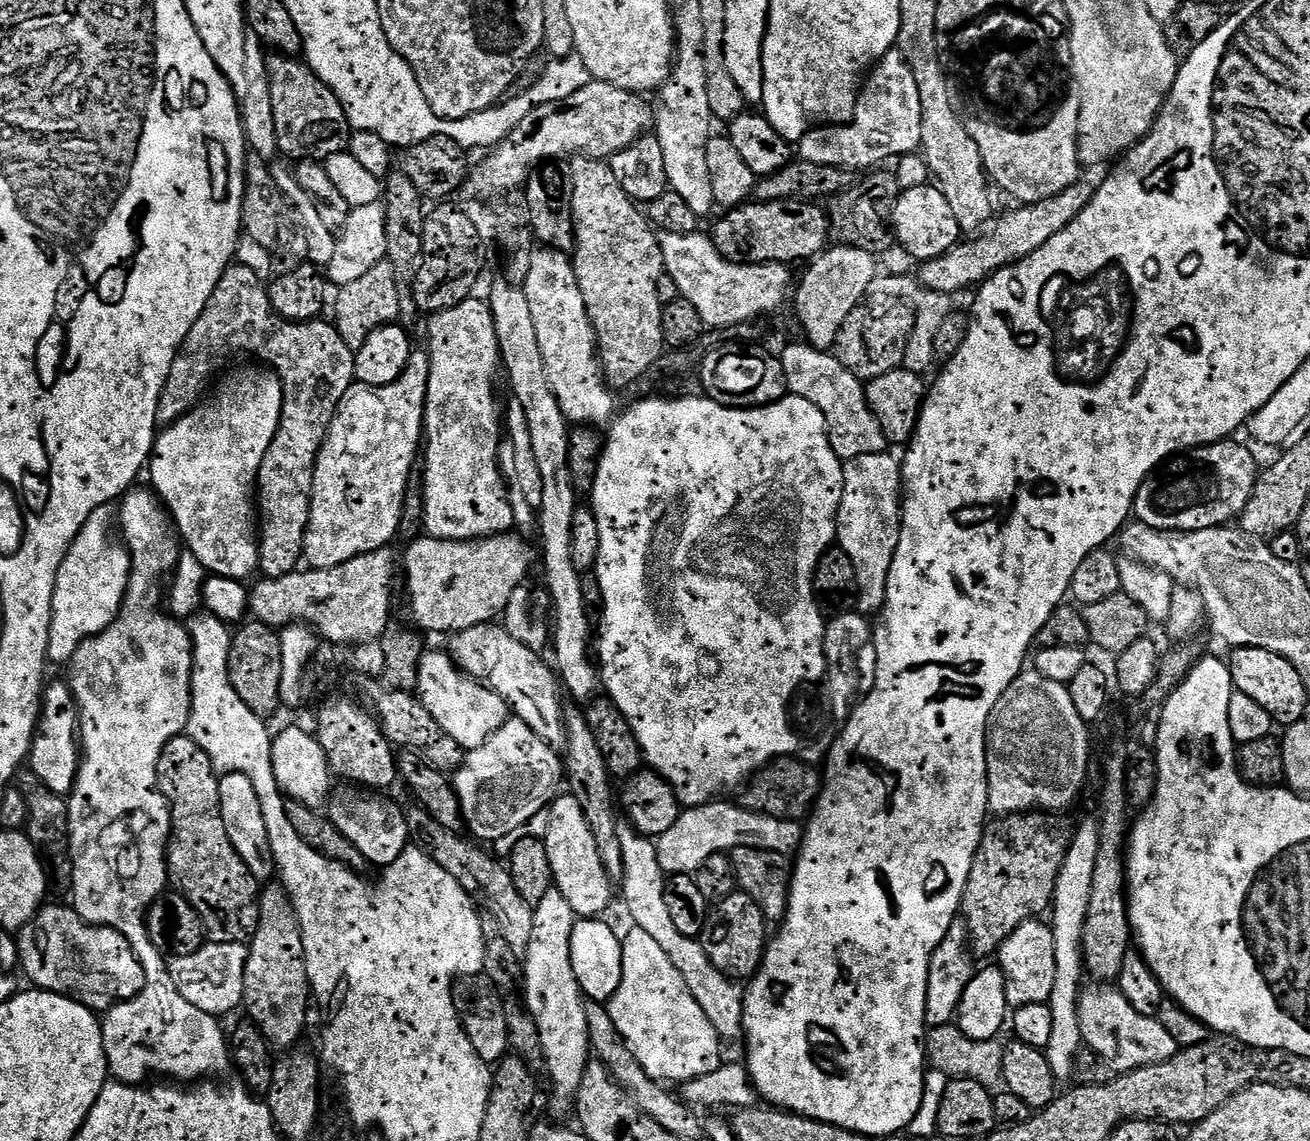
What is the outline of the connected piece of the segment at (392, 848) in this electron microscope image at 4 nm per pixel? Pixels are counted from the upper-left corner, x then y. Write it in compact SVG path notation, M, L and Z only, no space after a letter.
M363 786L340 787L337 787L330 797L330 818L334 826L338 826L338 830L342 830L342 834L346 834L350 842L354 842L354 846L358 846L369 865L387 866L395 862L410 844L405 809L400 809L394 801L384 797L387 795L379 791L369 790Z

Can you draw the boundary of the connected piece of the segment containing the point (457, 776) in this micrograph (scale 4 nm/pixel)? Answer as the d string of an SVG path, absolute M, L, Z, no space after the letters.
M510 718L485 744L471 749L462 767L454 773L456 797L460 799L460 815L466 828L469 828L467 831L480 842L504 840L510 830L518 830L518 826L530 822L534 814L545 811L551 805L561 791L565 776L561 753L538 734L534 734L526 722Z

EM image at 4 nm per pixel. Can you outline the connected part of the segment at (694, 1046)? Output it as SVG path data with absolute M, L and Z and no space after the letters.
M635 926L629 929L622 936L622 982L606 1004L610 1018L614 1018L618 1034L626 1038L626 1046L630 1046L634 1058L642 1062L642 1070L652 1080L683 1082L702 1078L702 1074L714 1071L722 1063L720 1035L710 1026L702 1006L694 1002L690 986L686 986L666 950L646 930Z

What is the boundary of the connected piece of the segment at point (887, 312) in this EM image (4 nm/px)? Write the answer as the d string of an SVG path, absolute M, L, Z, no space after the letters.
M861 302L854 310L850 310L846 322L842 322L842 330L838 330L838 338L834 345L834 355L850 374L854 374L862 382L879 378L882 374L890 374L890 370L901 367L906 358L906 342L910 342L910 334L916 325L915 311L907 303L892 302L889 308L867 308L867 303Z

